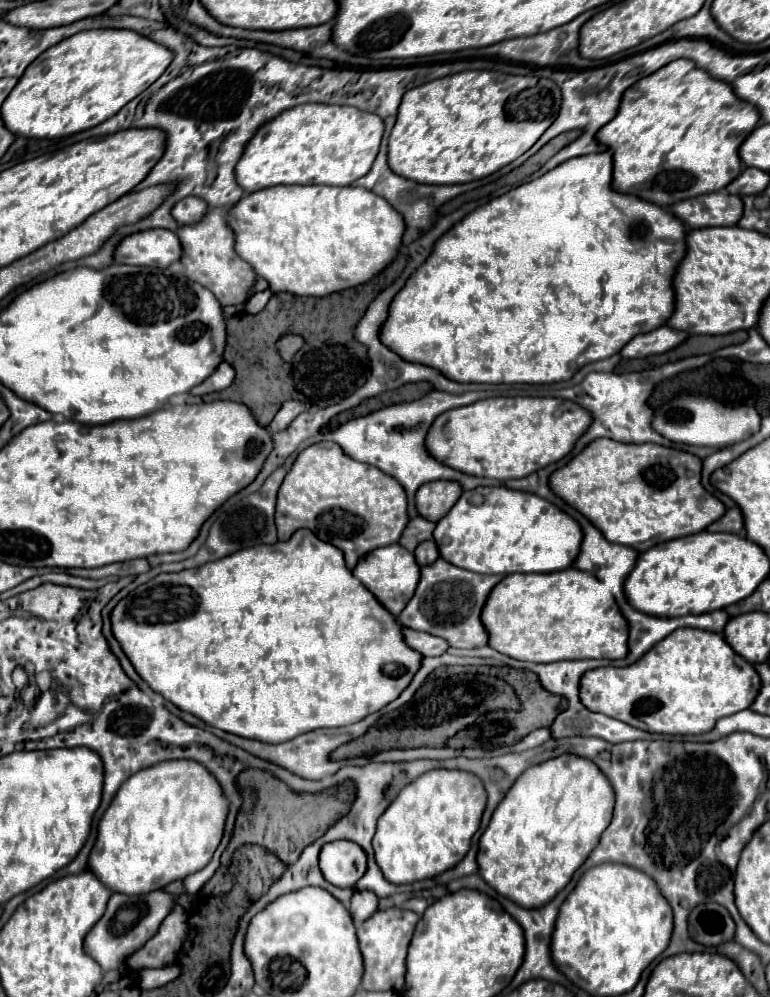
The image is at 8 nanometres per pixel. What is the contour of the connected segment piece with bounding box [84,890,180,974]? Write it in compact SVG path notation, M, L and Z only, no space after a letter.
M156 890L144 896L112 894L104 916L92 926L92 930L84 938L84 952L100 964L104 974L116 970L128 956L132 956L156 934L158 926L162 924L164 916L170 912L174 902L180 902L180 898L172 898L164 890Z

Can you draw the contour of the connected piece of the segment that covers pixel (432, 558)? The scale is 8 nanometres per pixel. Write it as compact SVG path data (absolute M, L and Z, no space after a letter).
M432 540L418 544L418 548L414 550L414 558L416 558L416 562L418 562L420 566L428 566L428 564L436 562L438 556L440 556L440 554L438 554L438 548L436 548L436 544L434 544Z

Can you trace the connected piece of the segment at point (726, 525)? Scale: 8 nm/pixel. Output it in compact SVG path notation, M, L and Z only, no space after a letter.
M730 508L726 510L726 514L722 518L718 518L714 524L710 524L706 530L708 532L730 532L730 534L738 534L744 530L744 520L742 514L738 514L738 508Z

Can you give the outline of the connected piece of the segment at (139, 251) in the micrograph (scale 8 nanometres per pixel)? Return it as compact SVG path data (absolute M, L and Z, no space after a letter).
M152 228L124 236L116 250L114 262L166 268L180 258L180 240L172 230Z

